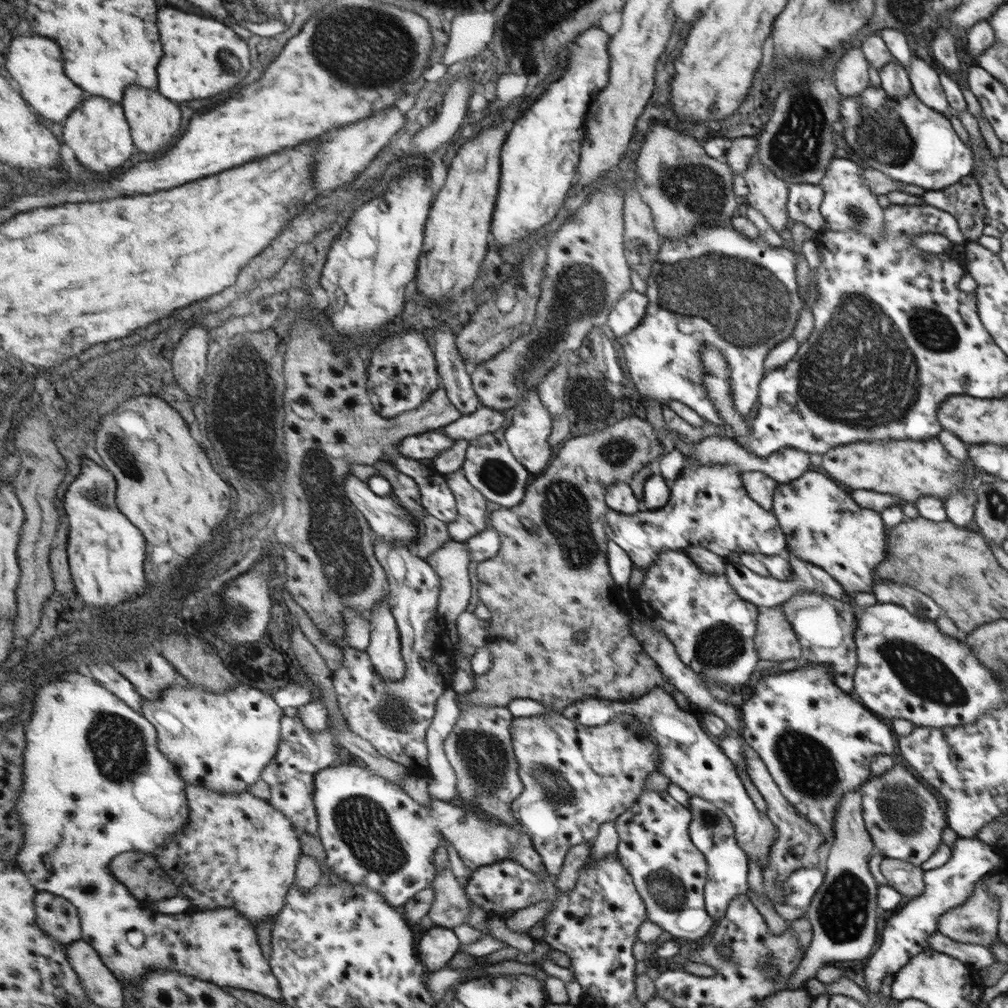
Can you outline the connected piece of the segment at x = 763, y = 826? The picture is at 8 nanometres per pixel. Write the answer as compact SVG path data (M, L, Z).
M655 687L637 700L629 702L589 697L568 704L561 709L560 714L583 726L601 726L622 716L626 720L624 724L628 724L633 732L646 734L656 744L656 748L659 748L660 759L655 771L668 778L671 784L679 786L688 796L700 796L724 812L736 827L736 843L751 859L758 859L762 872L768 861L770 846L776 837L776 828L766 816L759 816L759 812L753 808L728 755L723 754L722 748L717 748L717 744L713 744L705 736L705 732L699 728L699 722L691 714L687 714L687 710L683 712L671 700L671 694Z

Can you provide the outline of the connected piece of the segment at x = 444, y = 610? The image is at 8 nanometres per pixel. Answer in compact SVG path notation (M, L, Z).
M447 541L433 550L425 562L432 566L439 579L439 598L436 611L443 623L455 624L458 614L465 610L471 584L467 566L471 562L461 542Z

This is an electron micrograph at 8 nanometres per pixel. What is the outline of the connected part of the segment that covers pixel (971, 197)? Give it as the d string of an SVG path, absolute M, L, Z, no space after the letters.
M971 174L941 190L924 191L919 197L925 205L952 213L956 217L962 242L976 241L982 235L982 218L986 216L986 210L979 185Z

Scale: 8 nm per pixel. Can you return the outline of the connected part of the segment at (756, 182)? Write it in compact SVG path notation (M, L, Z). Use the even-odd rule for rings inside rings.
M757 160L751 161L741 175L748 190L747 204L758 210L773 230L785 234L785 181Z

